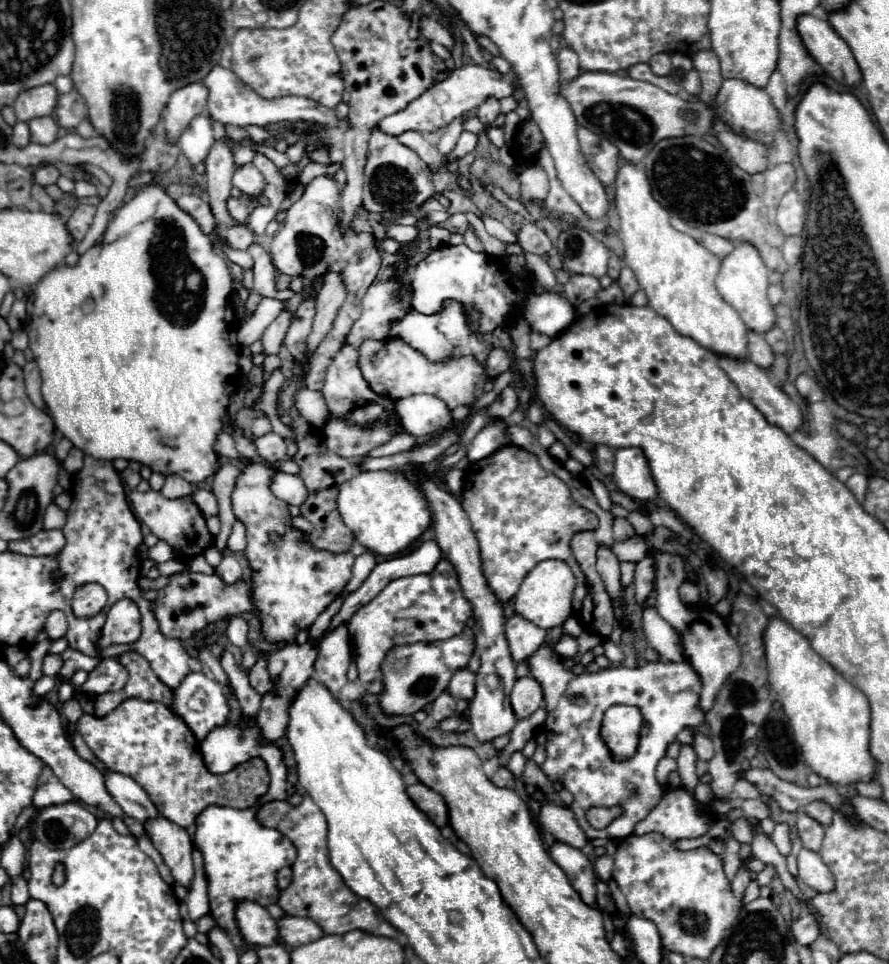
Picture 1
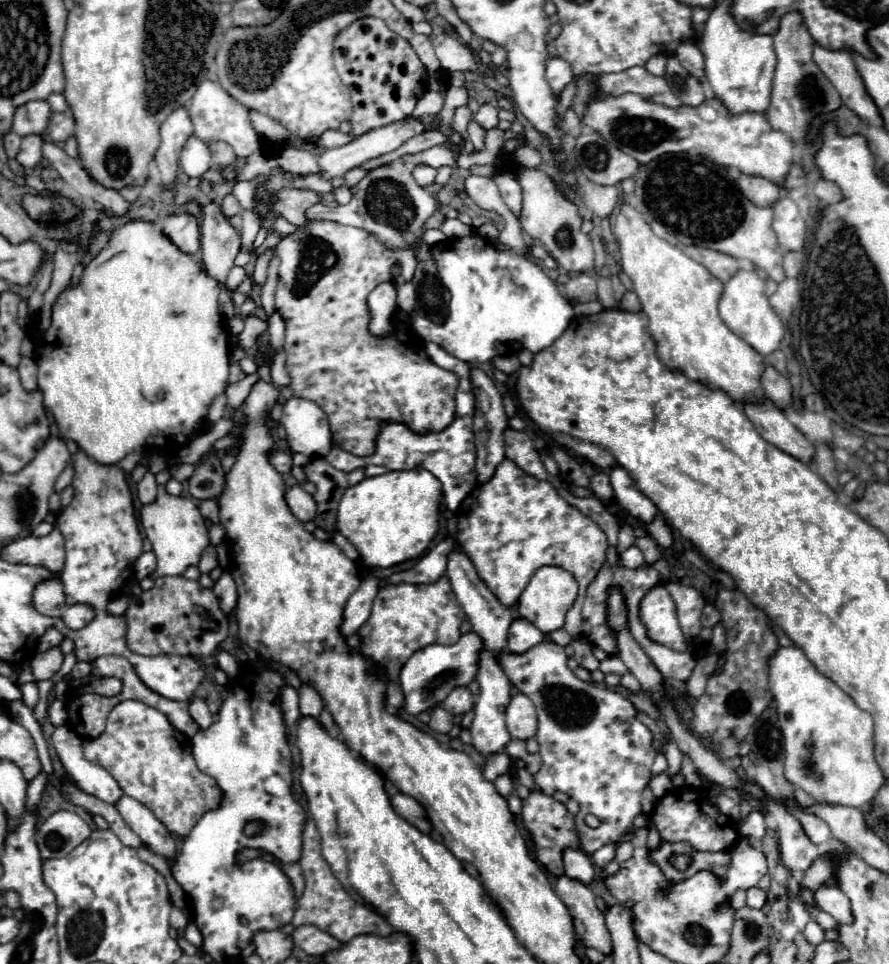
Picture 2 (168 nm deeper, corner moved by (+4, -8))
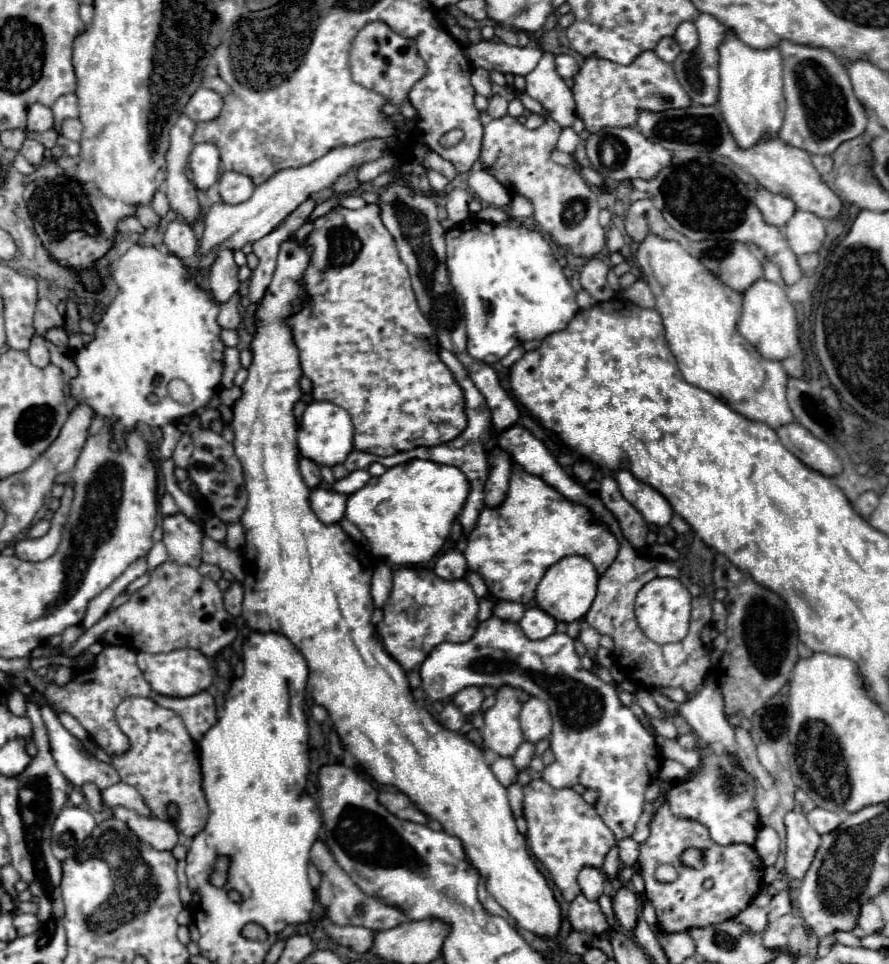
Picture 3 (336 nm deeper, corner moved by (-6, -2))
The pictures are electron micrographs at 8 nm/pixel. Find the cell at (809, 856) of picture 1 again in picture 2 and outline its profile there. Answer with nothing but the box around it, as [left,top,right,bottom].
[816,886,854,924]

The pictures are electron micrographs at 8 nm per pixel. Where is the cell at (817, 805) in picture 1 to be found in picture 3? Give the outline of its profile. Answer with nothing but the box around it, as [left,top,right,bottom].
[806,808,842,834]

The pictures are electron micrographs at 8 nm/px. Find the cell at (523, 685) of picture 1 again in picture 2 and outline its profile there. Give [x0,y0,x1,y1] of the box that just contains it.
[506,694,536,740]

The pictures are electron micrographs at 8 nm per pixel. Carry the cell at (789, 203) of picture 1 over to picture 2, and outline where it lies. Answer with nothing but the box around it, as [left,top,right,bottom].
[774,198,806,252]

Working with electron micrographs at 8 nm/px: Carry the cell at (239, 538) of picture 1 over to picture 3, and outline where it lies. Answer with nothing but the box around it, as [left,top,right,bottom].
[162,512,202,568]

